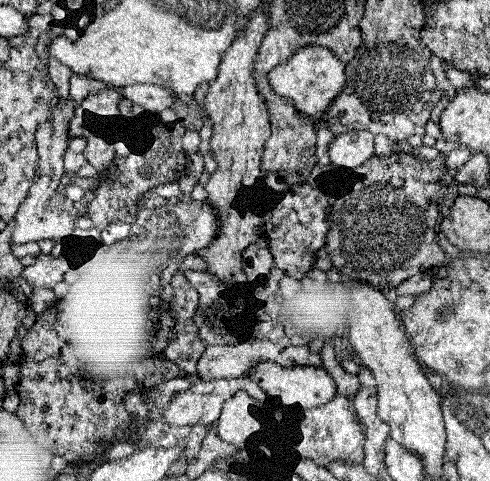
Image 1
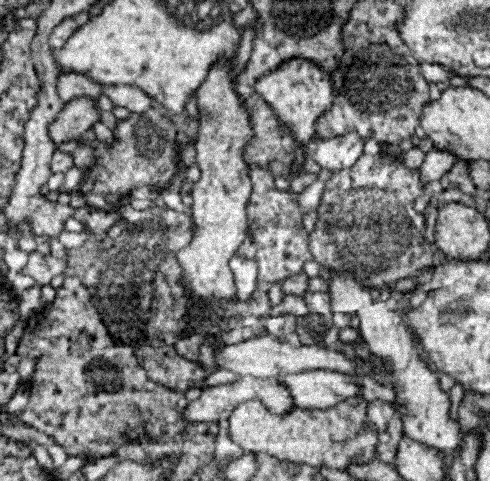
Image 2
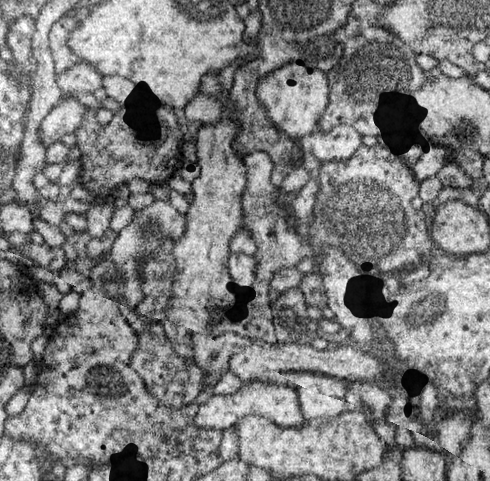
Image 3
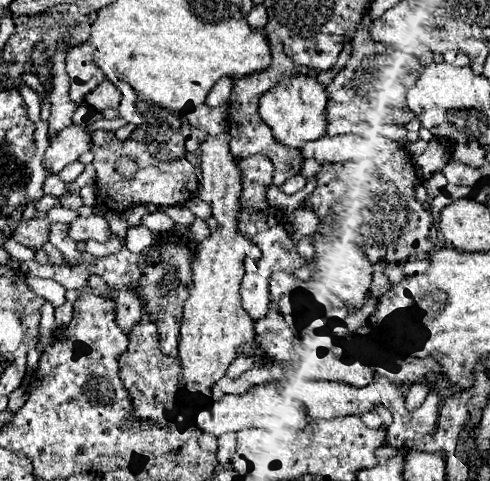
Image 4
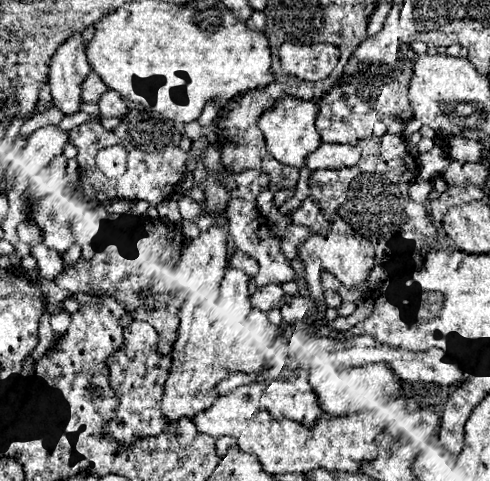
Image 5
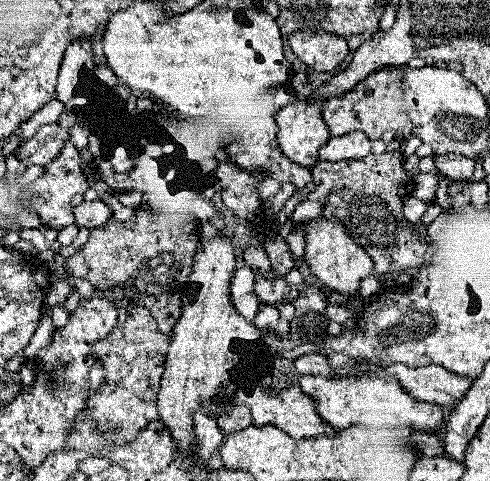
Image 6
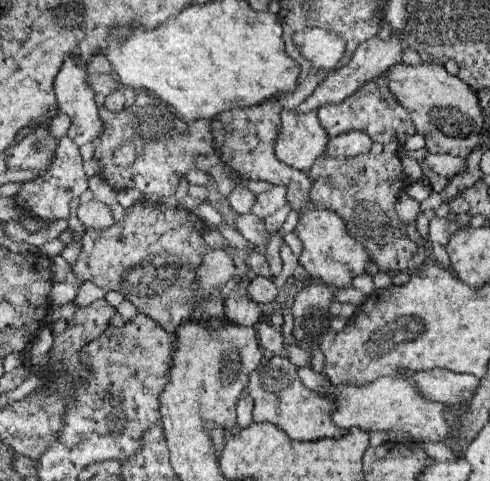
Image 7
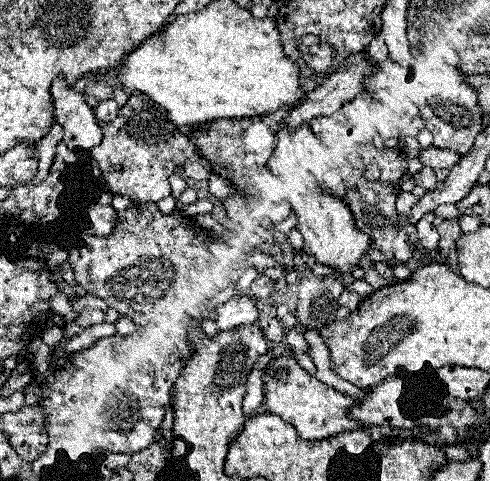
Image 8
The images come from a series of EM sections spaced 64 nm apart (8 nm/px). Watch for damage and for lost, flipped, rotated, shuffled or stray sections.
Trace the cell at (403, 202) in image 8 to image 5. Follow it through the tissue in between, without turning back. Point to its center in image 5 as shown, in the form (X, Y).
(419, 190)

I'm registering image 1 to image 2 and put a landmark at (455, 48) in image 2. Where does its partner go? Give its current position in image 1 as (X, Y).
(467, 46)

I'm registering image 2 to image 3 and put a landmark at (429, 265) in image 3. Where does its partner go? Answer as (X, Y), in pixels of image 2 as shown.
(429, 273)

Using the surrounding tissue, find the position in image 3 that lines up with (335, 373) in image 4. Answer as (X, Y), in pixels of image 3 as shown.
(315, 365)

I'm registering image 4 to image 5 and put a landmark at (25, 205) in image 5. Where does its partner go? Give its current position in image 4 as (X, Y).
(29, 202)

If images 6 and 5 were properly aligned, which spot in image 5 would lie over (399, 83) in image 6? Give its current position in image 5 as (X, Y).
(399, 66)

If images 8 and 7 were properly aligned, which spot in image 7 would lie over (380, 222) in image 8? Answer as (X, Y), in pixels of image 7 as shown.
(375, 228)

